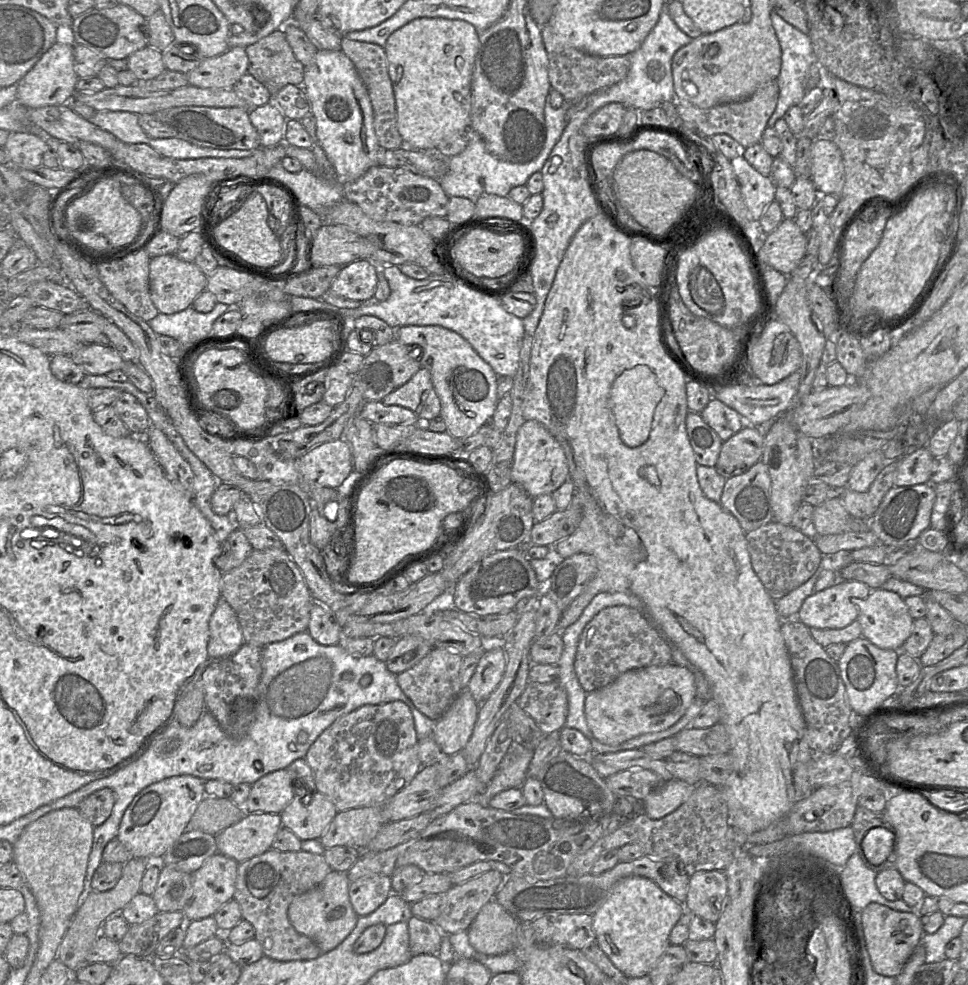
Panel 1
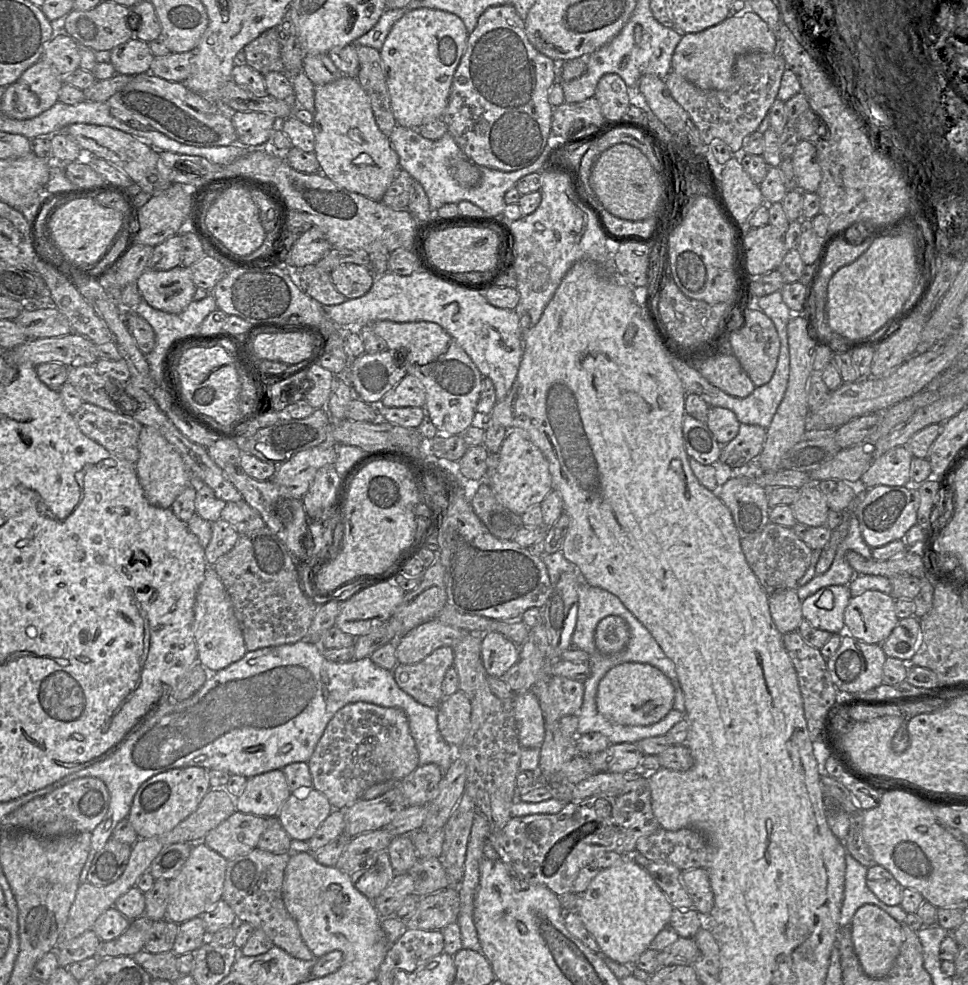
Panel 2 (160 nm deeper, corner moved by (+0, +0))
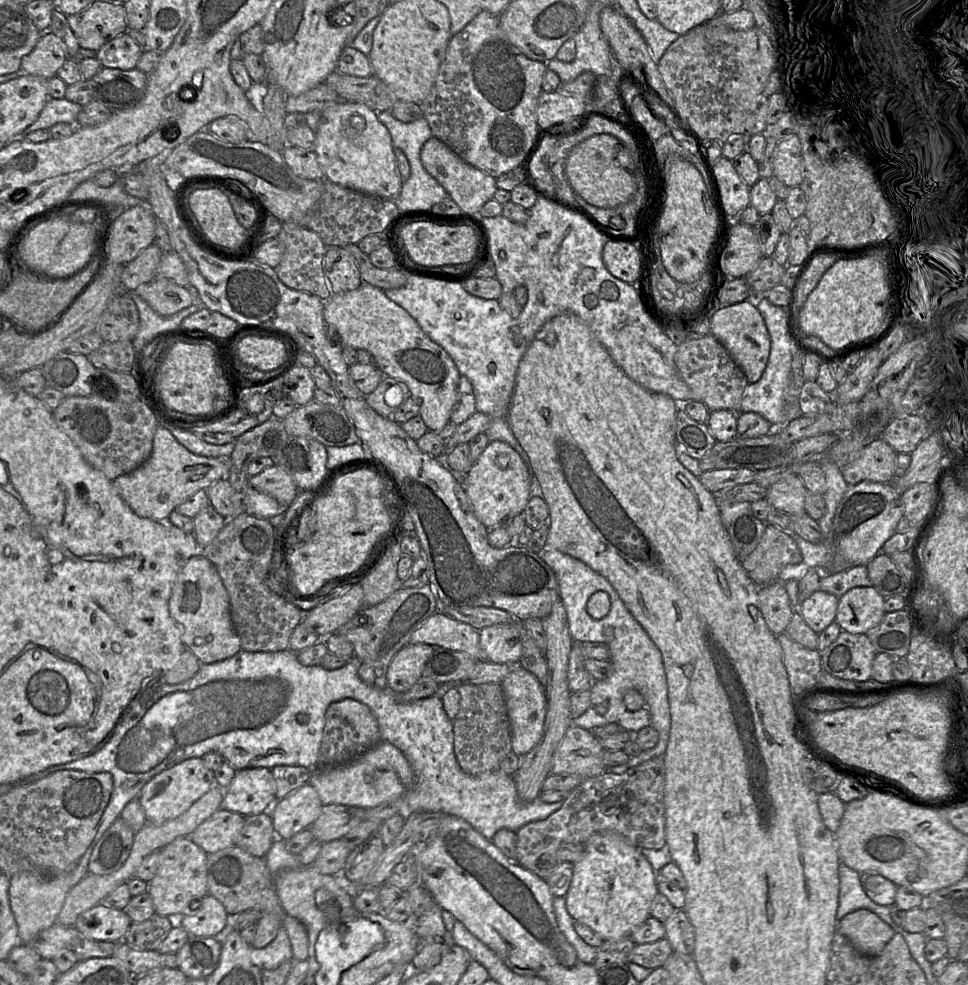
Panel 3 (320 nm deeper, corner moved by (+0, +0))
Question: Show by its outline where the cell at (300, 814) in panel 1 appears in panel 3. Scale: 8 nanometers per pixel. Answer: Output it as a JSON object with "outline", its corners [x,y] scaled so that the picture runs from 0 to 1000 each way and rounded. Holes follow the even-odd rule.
{"outline":[[[319,794],[284,813],[279,826],[285,851],[296,853],[319,841],[332,826],[333,819],[330,806]]]}

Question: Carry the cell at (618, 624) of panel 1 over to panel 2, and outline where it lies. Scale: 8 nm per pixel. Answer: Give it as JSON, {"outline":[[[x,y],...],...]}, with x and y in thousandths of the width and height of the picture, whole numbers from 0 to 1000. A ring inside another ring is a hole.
{"outline":[[[630,624],[618,631],[614,649],[618,661],[633,664],[644,660],[651,648],[649,632],[640,625]]]}

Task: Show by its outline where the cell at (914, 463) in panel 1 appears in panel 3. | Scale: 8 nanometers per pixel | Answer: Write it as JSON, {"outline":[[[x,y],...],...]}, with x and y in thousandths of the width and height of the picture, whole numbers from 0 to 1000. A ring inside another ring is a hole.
{"outline":[[[910,444],[900,447],[887,463],[870,475],[877,493],[890,488],[920,489],[926,477],[927,459]]]}

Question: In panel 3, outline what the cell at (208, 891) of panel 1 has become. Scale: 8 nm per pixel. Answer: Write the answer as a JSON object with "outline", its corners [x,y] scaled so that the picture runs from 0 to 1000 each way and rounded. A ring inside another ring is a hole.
{"outline":[[[196,850],[184,851],[164,865],[163,883],[160,890],[153,895],[152,905],[157,912],[160,927],[176,932],[202,928],[201,924],[196,923],[196,917],[199,914],[208,914],[216,908],[214,895],[215,867]]]}

